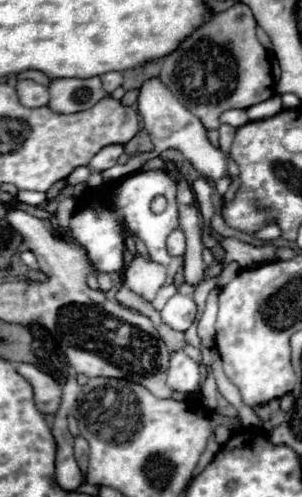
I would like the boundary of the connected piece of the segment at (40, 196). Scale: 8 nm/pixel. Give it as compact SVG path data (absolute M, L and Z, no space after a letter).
M18 191L18 201L28 203L28 205L40 205L44 201L44 193L34 193L34 191Z

